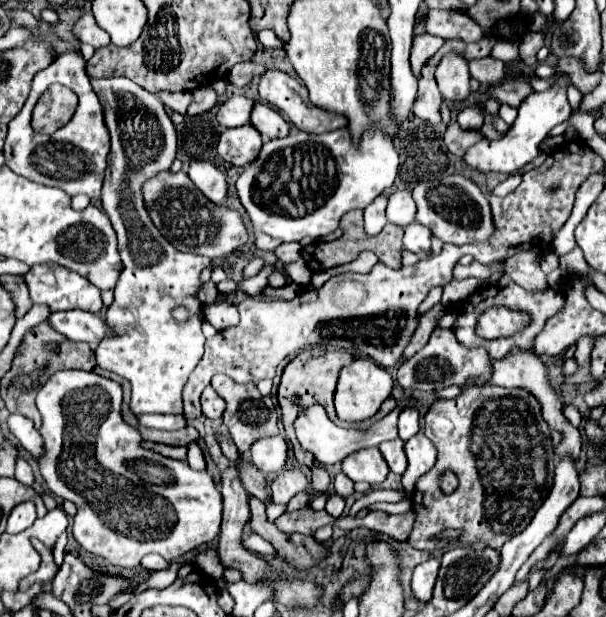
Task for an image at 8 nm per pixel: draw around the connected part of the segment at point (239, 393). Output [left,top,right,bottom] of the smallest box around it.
[212,374,278,454]

